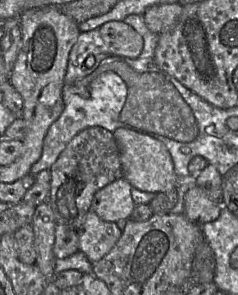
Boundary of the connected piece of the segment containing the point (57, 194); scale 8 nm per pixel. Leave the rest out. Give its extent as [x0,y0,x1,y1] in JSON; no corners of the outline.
[48,126,123,231]

